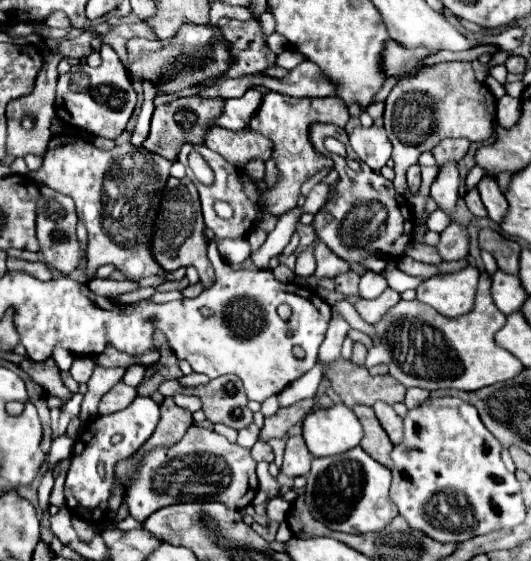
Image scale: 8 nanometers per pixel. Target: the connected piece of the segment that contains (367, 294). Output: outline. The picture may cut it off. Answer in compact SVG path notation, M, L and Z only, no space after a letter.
M366 272L360 278L360 296L362 298L378 298L386 288L388 288L388 282L382 274Z

